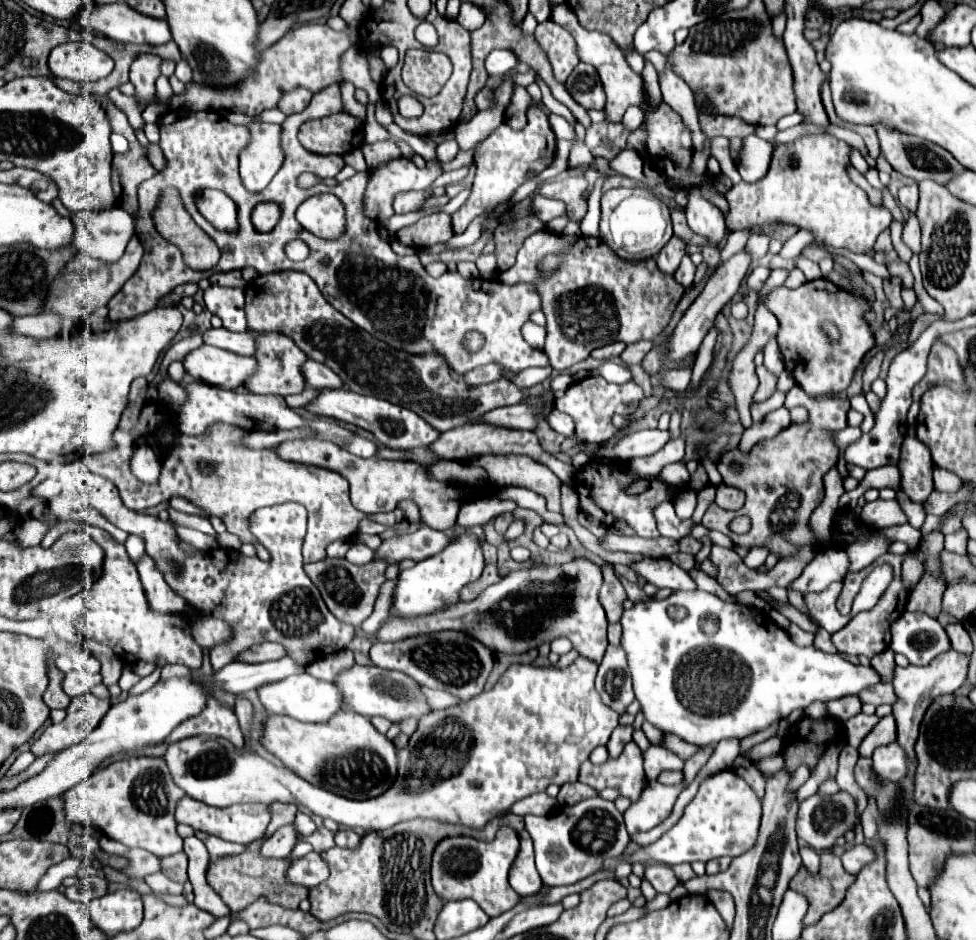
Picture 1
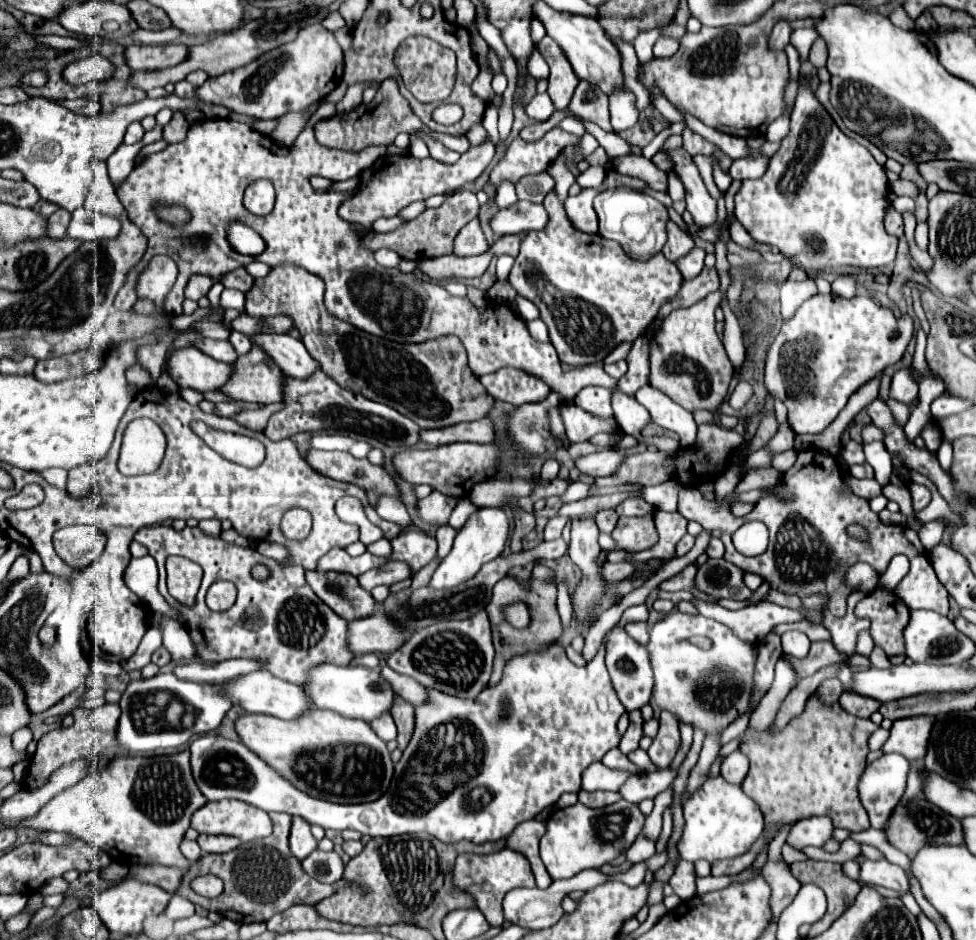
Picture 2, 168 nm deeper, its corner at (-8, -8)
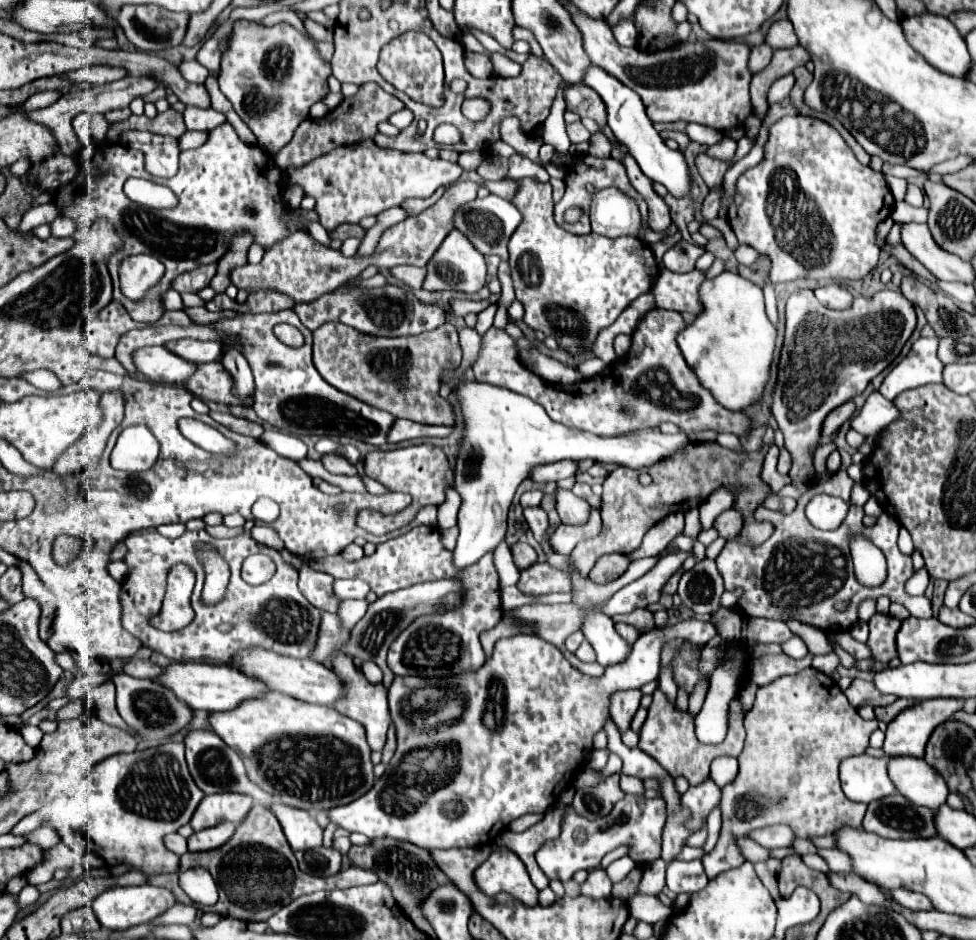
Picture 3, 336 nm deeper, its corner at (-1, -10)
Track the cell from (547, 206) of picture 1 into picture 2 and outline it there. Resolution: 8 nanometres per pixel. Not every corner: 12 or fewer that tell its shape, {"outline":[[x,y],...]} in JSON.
{"outline":[[518,200],[490,220],[496,236],[540,230],[542,204]]}

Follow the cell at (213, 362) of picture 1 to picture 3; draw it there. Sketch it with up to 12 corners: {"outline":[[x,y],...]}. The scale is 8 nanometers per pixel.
{"outline":[[165,346],[133,354],[137,370],[153,382],[183,386],[197,364]]}

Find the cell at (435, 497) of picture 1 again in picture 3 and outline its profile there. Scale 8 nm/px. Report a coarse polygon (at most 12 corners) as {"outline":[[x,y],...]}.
{"outline":[[321,456],[331,474],[357,474],[355,464],[343,456]]}

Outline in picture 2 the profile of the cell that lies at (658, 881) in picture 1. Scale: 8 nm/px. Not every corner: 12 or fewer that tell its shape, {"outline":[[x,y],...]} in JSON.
{"outline":[[682,860],[668,882],[682,900],[696,894],[694,862]]}

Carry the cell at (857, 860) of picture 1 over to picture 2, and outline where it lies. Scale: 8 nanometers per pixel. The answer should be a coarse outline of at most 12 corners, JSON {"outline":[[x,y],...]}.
{"outline":[[866,860],[862,882],[912,890],[908,874],[888,860]]}

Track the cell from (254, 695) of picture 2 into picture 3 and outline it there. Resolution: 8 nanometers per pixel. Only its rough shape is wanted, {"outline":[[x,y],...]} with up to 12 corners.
{"outline":[[173,662],[159,678],[193,710],[271,692],[225,664]]}

